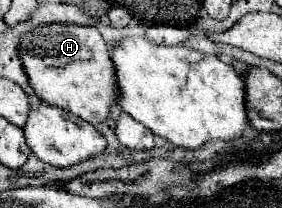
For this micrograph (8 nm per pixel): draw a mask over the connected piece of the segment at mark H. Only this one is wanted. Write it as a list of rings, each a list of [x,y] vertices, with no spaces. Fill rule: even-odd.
[[[75,23],[39,25],[23,33],[19,45],[19,59],[23,61],[27,81],[41,101],[71,111],[91,125],[99,125],[109,117],[109,107],[117,99],[117,79],[113,75],[109,47],[97,27]]]

